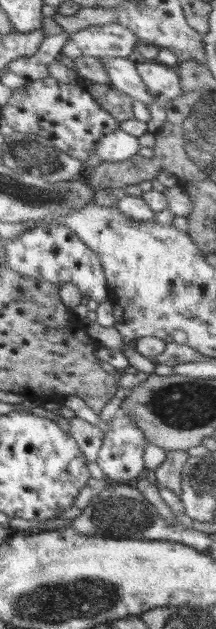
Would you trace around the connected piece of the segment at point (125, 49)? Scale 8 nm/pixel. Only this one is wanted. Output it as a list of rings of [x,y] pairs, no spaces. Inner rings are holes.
[[[104,24],[72,33],[60,53],[72,60],[80,56],[137,58],[139,46],[132,31],[118,25]]]

